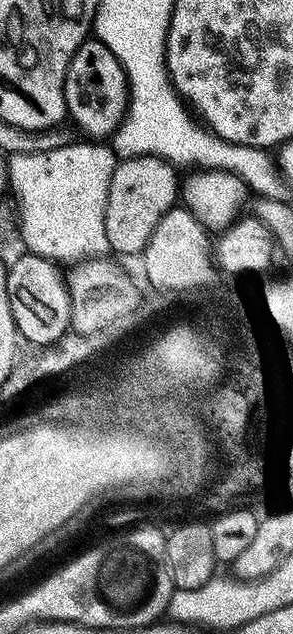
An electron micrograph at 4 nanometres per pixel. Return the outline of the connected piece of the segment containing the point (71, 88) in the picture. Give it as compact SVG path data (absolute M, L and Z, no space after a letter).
M88 40L79 45L69 68L65 72L63 91L65 92L65 104L67 105L70 121L80 131L83 129L87 133L84 135L88 139L107 140L119 129L119 125L122 124L127 111L127 77L117 60L117 56L113 56L113 52L109 52L109 48L105 48L103 42Z

